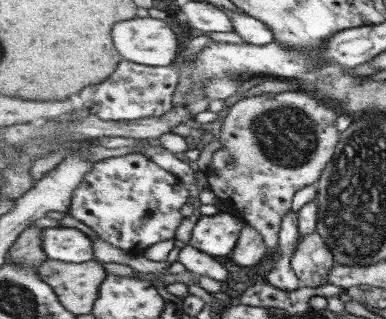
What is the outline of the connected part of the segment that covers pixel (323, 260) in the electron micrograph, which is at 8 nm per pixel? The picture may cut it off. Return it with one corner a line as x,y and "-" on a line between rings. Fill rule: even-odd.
318,231
302,238
291,258
300,283
311,288
326,285
336,264
335,254

